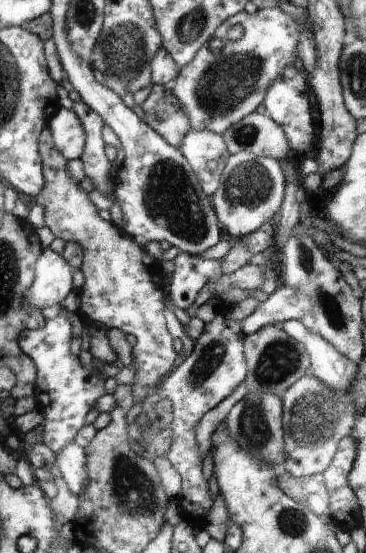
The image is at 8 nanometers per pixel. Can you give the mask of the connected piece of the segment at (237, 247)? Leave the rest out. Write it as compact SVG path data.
M270 222L264 223L260 229L246 235L246 237L238 237L233 239L232 249L226 253L224 259L221 259L222 274L229 275L244 265L250 264L251 257L258 253L262 253L262 249L268 249L272 243L272 225Z

